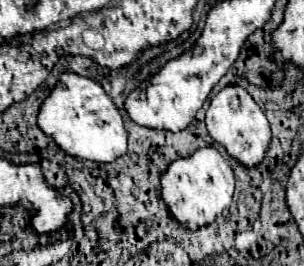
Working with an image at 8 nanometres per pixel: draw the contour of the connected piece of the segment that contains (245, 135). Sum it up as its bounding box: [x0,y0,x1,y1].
[206,86,272,168]

